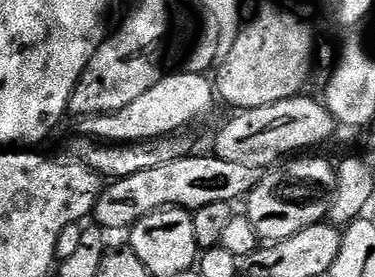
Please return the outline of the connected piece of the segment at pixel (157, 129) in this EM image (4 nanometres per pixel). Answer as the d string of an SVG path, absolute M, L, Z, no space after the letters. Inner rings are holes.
M174 70L171 76L163 75L150 90L136 98L131 105L114 113L88 116L81 121L83 137L107 144L132 144L154 140L158 136L172 136L186 130L189 124L206 115L216 103L213 83L200 73Z

